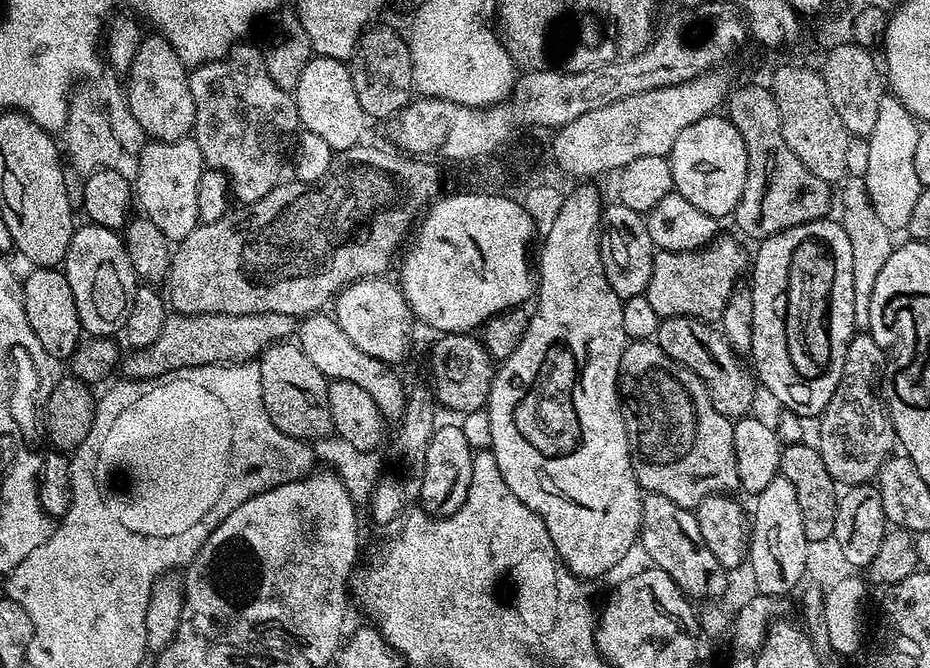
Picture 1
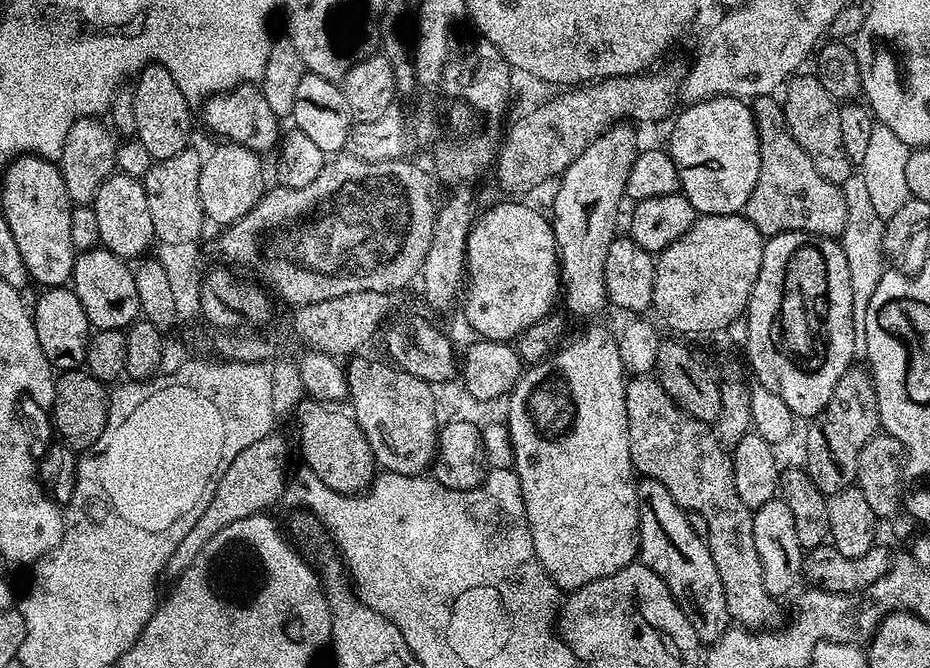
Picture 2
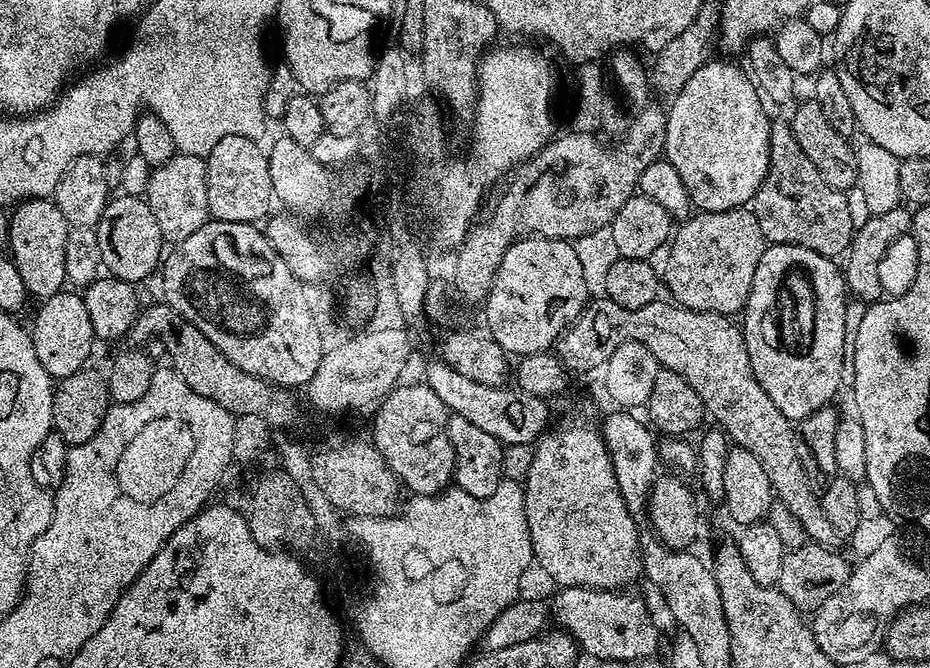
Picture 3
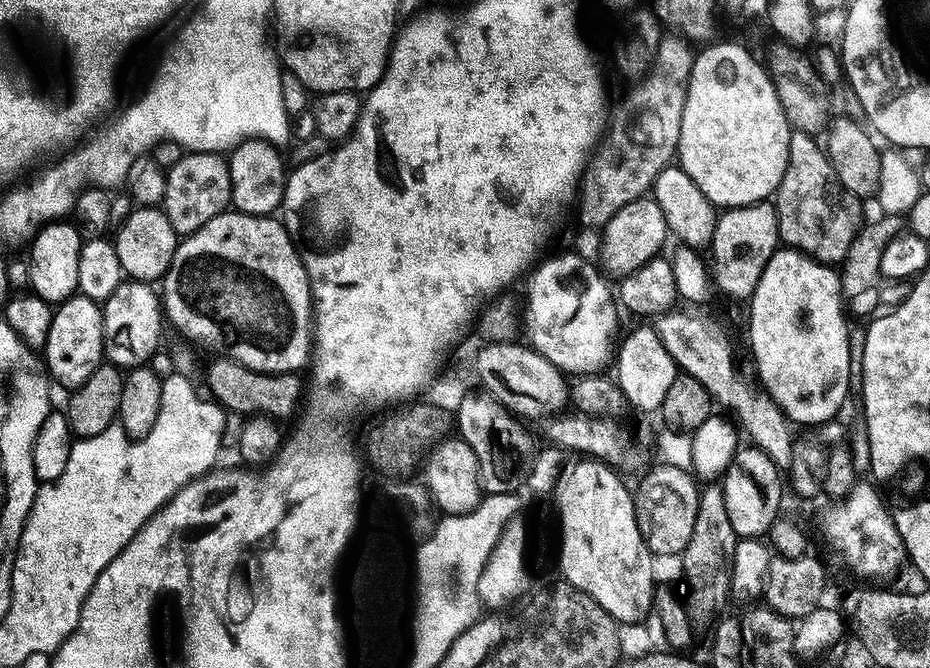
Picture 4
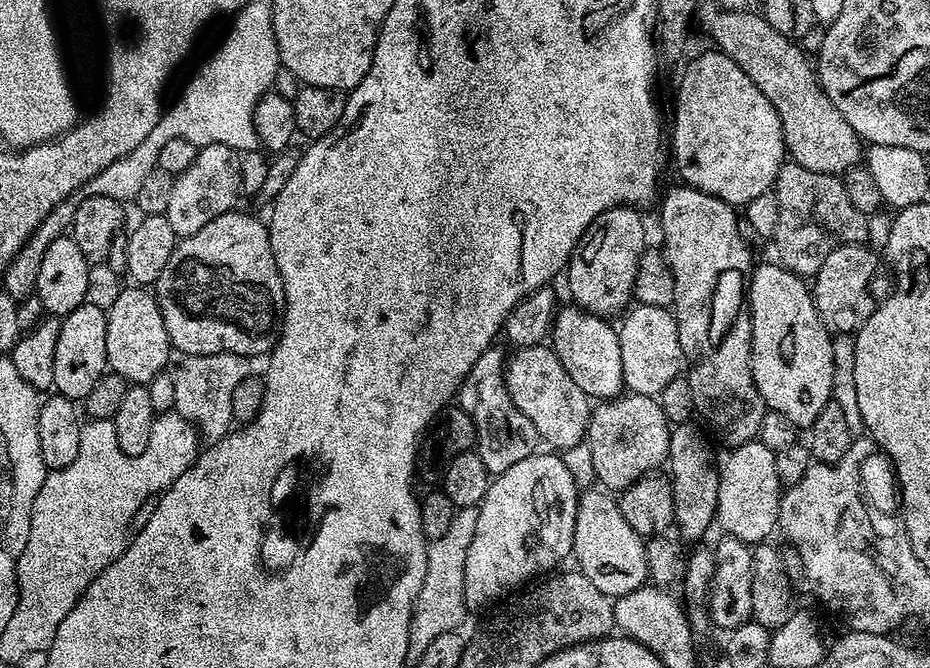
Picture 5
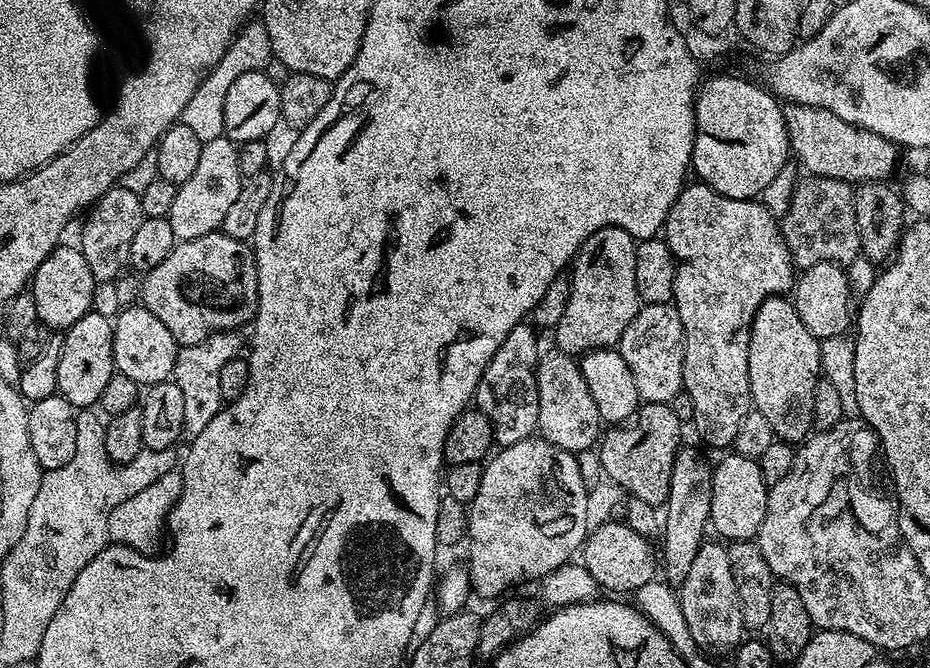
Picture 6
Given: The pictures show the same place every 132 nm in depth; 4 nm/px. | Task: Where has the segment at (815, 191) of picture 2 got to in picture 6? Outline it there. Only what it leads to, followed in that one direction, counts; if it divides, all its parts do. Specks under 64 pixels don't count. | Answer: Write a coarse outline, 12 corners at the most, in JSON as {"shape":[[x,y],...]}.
{"shape":[[805,175],[779,221],[803,270],[861,256],[853,185]]}

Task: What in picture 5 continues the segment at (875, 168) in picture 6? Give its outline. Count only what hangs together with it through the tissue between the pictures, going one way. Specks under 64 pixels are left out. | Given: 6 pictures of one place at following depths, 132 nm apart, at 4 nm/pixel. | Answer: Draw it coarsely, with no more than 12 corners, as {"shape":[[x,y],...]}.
{"shape":[[703,5],[713,45],[766,94],[787,155],[840,176],[862,141],[801,45],[759,11]]}

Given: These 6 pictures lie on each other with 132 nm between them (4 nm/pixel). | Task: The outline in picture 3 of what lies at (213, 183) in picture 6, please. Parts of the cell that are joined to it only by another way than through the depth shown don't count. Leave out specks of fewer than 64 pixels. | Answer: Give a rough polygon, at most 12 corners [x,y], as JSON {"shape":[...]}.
{"shape":[[207,163],[152,168],[146,199],[179,246],[210,219]]}

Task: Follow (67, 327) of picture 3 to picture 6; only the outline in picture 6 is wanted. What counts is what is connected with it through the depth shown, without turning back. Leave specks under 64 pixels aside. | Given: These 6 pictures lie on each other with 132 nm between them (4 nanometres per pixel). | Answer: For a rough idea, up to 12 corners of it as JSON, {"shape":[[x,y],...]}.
{"shape":[[86,313],[63,337],[58,392],[78,410],[114,375],[113,321]]}

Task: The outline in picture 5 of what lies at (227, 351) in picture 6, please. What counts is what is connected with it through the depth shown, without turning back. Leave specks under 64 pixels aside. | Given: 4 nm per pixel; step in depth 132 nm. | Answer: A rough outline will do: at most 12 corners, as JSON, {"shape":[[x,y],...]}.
{"shape":[[173,349],[173,409],[205,445],[231,431],[234,389],[253,375],[238,354]]}

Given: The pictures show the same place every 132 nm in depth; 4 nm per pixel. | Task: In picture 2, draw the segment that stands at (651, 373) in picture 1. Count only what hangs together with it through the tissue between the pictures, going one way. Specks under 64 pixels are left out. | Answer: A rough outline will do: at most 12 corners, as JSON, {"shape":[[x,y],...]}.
{"shape":[[651,375],[625,383],[633,469],[699,514],[729,617],[779,629],[729,449]]}

